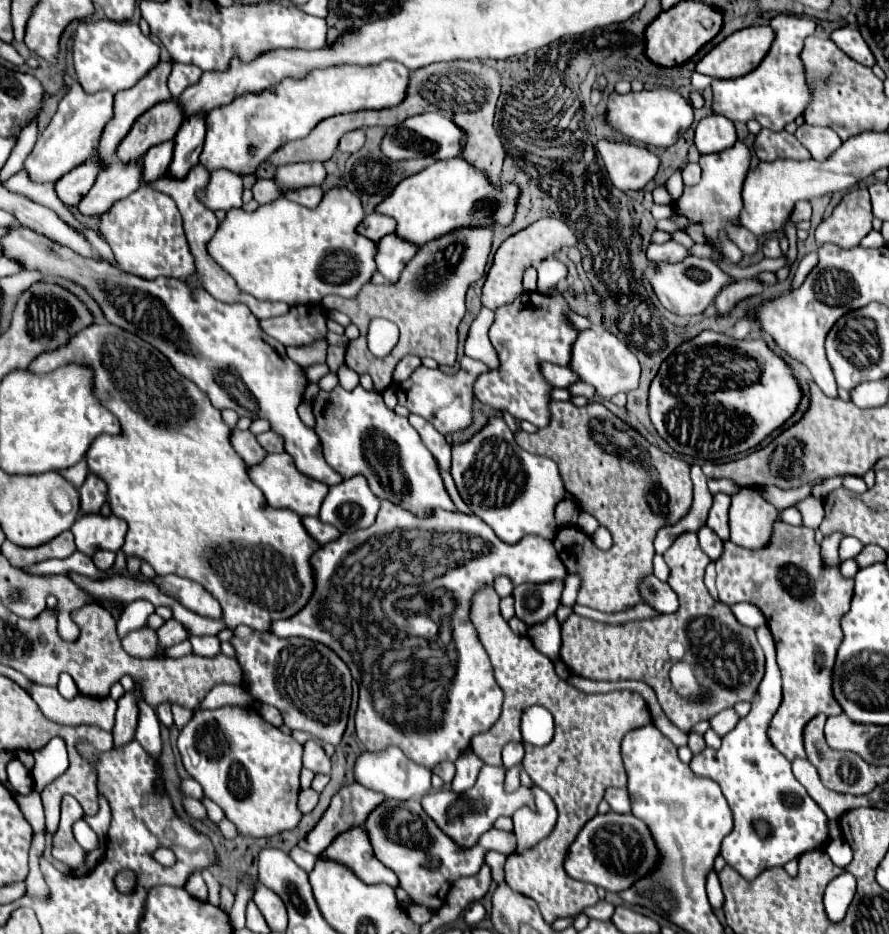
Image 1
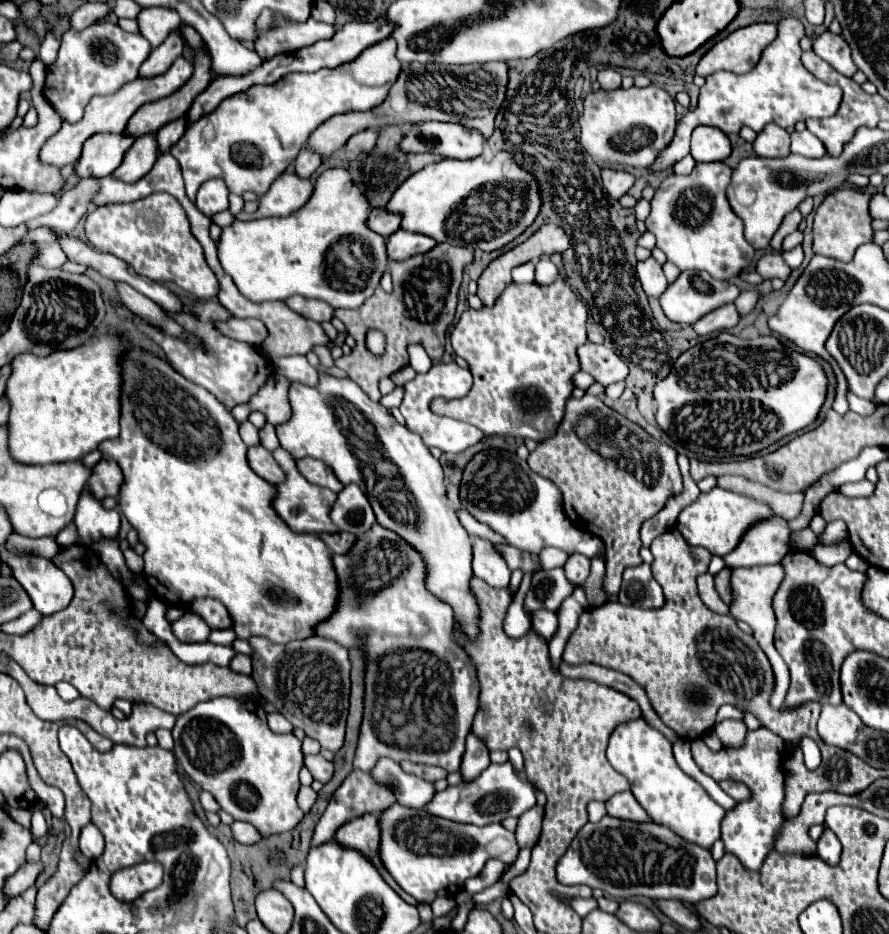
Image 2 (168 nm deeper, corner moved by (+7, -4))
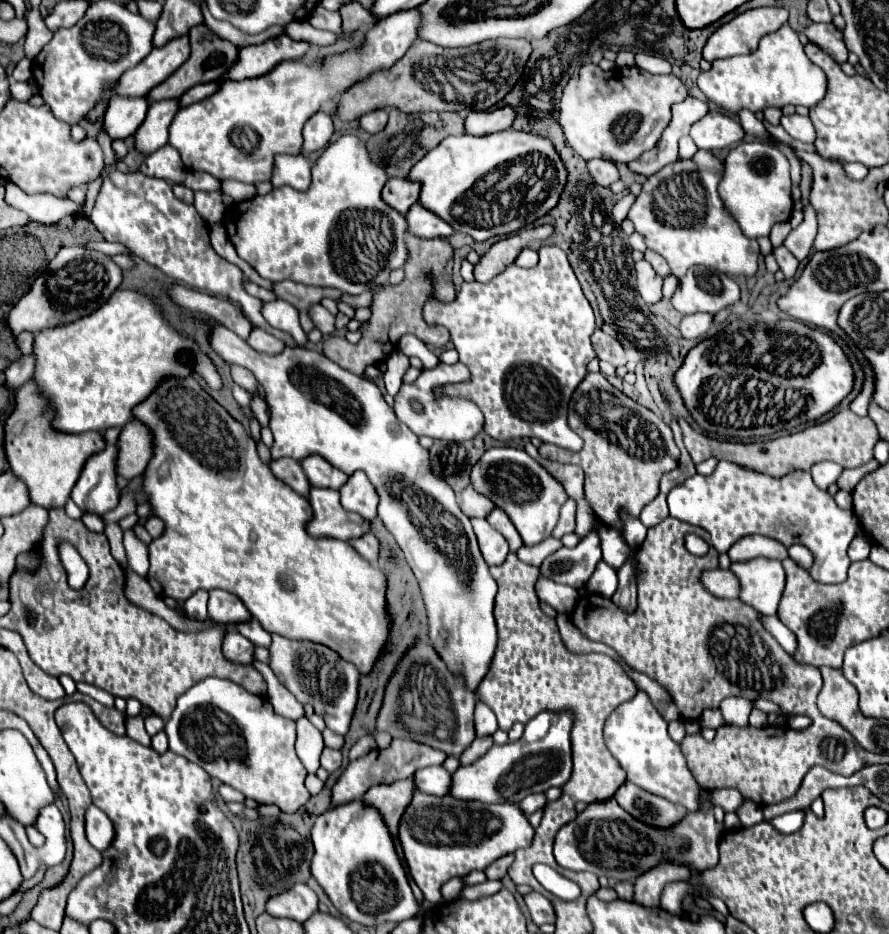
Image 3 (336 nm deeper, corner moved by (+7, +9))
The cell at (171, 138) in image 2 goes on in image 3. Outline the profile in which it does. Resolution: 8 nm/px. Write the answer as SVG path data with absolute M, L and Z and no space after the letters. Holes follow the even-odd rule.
M216 82L198 84L198 86L190 88L190 90L180 98L180 108L186 108L186 106L190 106L190 104L194 104L194 102L200 102L200 100L204 100L208 94L212 94L212 92L216 92L216 90L218 90L218 84L216 84Z

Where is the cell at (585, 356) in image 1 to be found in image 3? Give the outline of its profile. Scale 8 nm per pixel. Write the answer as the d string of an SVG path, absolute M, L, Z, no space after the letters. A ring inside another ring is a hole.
M596 328L596 332L592 334L592 346L594 346L594 352L600 360L610 362L612 366L624 366L626 364L626 352L624 352L622 344L616 338L602 332L600 328Z

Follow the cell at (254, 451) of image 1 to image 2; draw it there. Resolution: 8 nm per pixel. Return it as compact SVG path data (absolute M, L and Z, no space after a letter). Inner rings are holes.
M256 445L256 447L250 447L248 449L248 463L254 469L254 473L258 473L268 483L278 485L278 483L284 481L284 471L274 461L272 453L266 451L262 445Z

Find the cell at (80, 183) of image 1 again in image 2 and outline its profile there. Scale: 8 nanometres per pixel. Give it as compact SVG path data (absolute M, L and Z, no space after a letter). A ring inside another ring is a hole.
M96 133L84 143L84 151L76 163L80 177L106 177L122 163L124 153L132 147L134 137L126 133Z

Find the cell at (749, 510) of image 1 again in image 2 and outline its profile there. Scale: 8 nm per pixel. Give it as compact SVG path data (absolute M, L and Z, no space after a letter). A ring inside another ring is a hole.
M782 517L760 521L748 529L738 547L724 555L726 567L754 567L774 565L784 559L790 551L790 529Z

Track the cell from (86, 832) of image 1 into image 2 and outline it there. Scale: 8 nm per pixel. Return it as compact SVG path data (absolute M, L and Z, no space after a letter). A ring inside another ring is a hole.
M88 823L82 833L80 833L80 851L84 857L88 857L90 861L98 859L104 851L104 835L100 833L100 829L96 829L94 823Z

